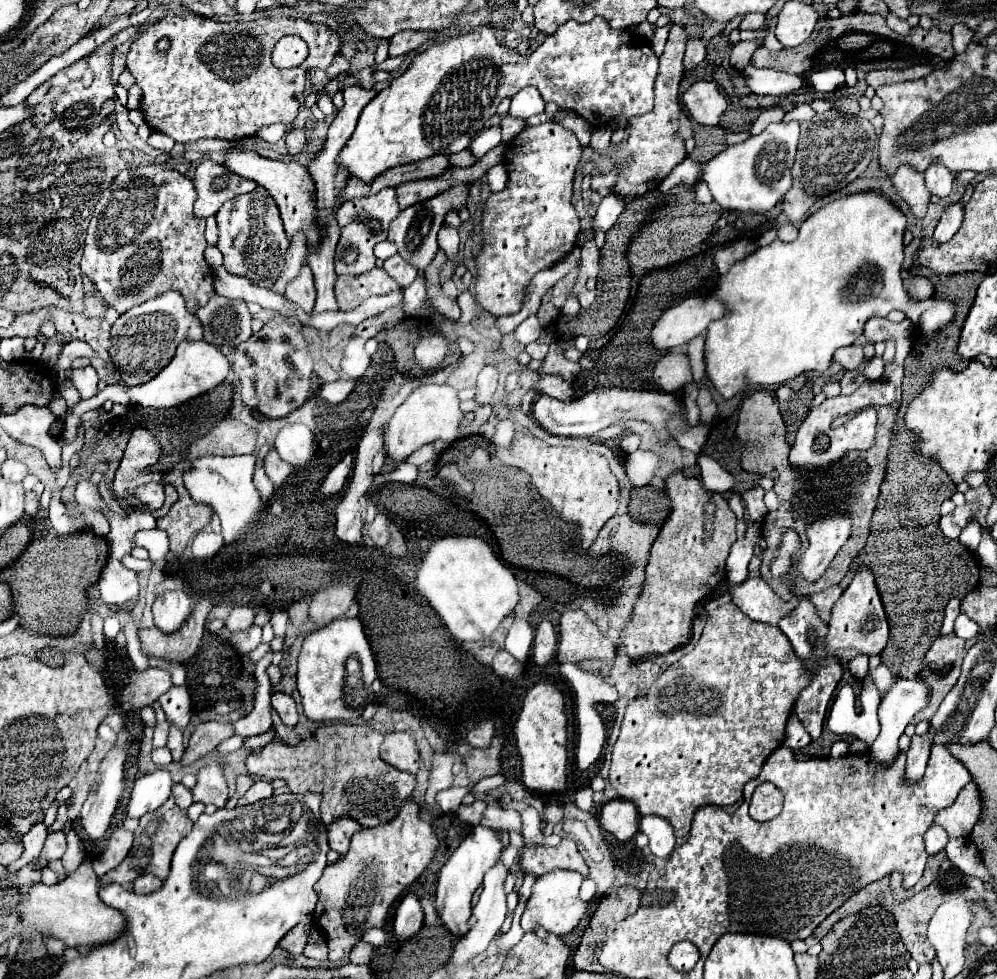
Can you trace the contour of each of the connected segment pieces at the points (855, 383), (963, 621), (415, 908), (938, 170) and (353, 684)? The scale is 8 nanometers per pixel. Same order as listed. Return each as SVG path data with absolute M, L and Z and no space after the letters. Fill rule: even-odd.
M855 370L853 372L845 372L843 378L841 378L841 394L855 392L861 386L863 380L865 380L865 376L861 372L855 372Z
M959 614L959 618L955 620L955 634L963 640L973 640L979 634L979 626L965 614Z
M405 894L393 914L393 936L399 942L411 940L417 936L423 924L423 910L415 894Z
M933 164L925 172L925 186L935 198L947 198L951 194L953 180L955 180L955 174L947 172L947 168L939 164Z
M339 618L311 632L303 642L295 678L307 718L323 722L361 716L371 704L371 682L377 678L377 666L359 618Z

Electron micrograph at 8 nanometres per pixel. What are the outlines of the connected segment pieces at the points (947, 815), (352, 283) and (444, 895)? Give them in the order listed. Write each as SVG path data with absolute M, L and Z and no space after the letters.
M969 782L961 794L957 796L955 804L941 810L935 816L935 822L941 824L949 838L961 838L961 836L969 836L973 826L977 824L977 820L981 818L981 796L979 796L979 788L975 782Z
M373 268L371 272L355 276L355 278L339 276L335 284L335 296L339 302L339 310L353 310L367 296L389 294L397 288L399 284L383 268Z
M481 824L473 828L473 832L461 842L461 846L451 854L447 864L439 870L439 882L437 882L437 892L435 892L435 908L443 924L449 928L451 934L457 938L465 936L469 932L469 918L471 918L471 898L475 890L481 886L485 872L497 862L499 852L501 852L501 840L495 830L483 828Z

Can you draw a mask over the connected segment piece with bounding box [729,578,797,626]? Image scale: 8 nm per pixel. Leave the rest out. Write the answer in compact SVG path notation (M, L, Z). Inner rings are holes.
M749 578L743 584L731 584L729 590L733 604L741 608L743 614L773 626L779 624L781 616L789 614L797 606L797 596L793 596L789 602L783 602L763 578Z

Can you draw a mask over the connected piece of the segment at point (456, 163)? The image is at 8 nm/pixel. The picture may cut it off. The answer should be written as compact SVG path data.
M463 150L459 153L450 154L449 160L452 167L461 168L469 168L477 162L477 159L474 157L472 152L467 150Z

